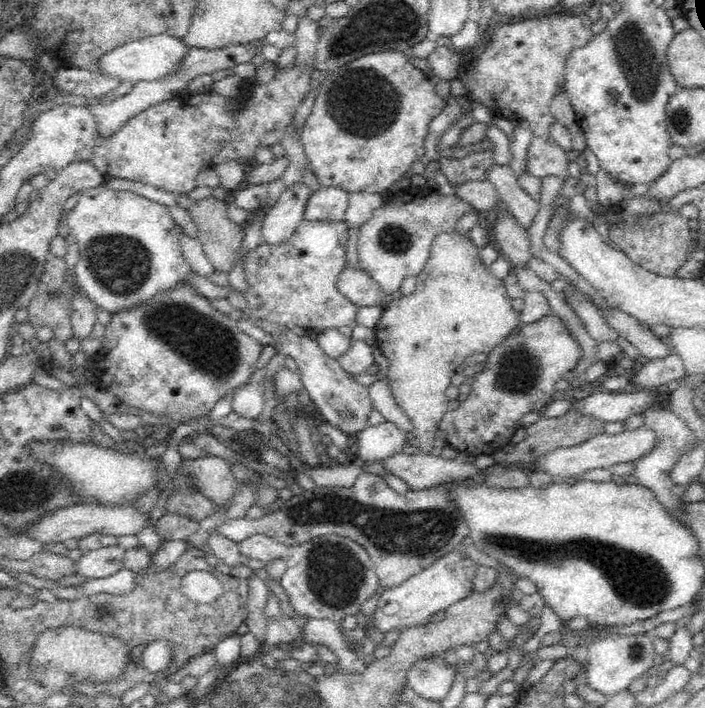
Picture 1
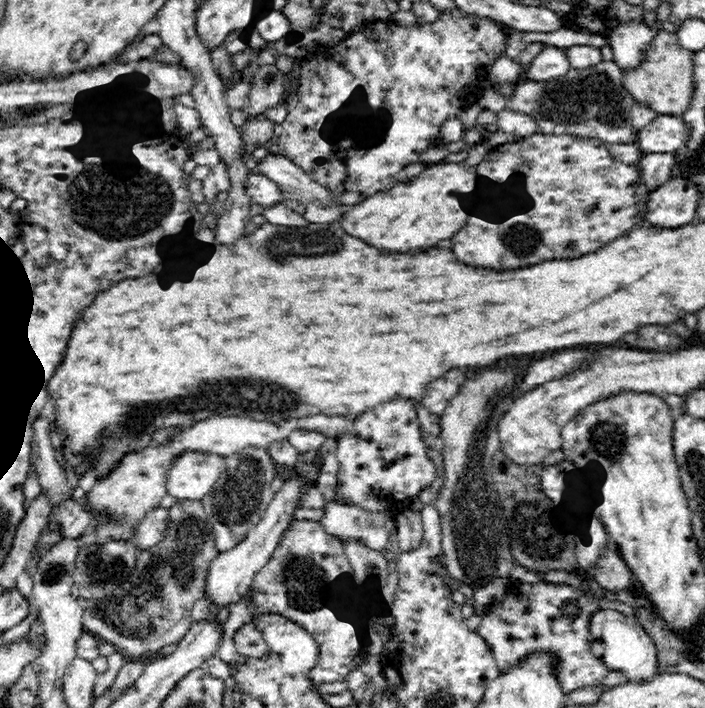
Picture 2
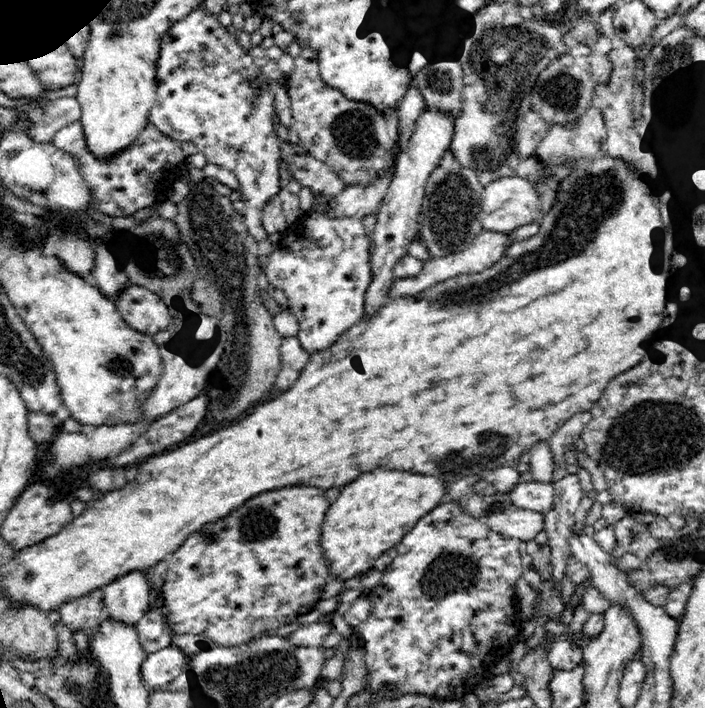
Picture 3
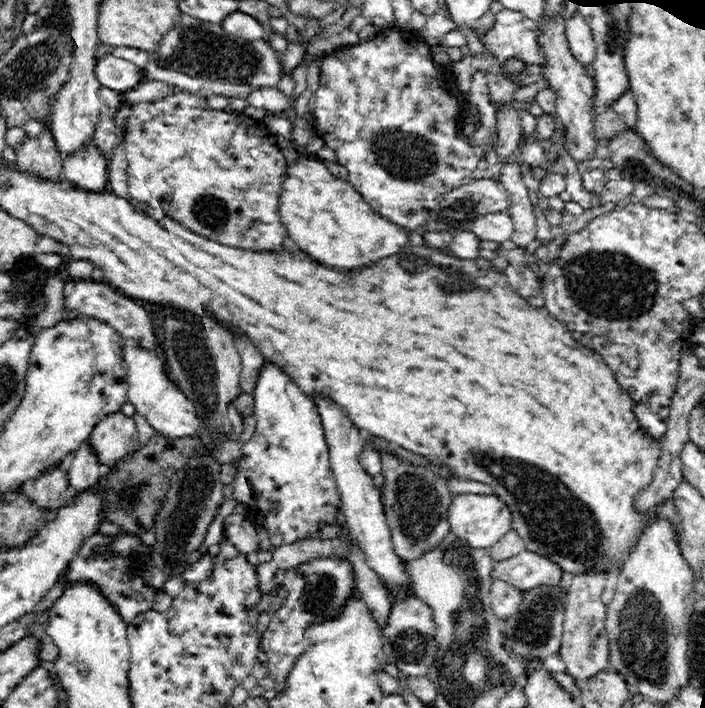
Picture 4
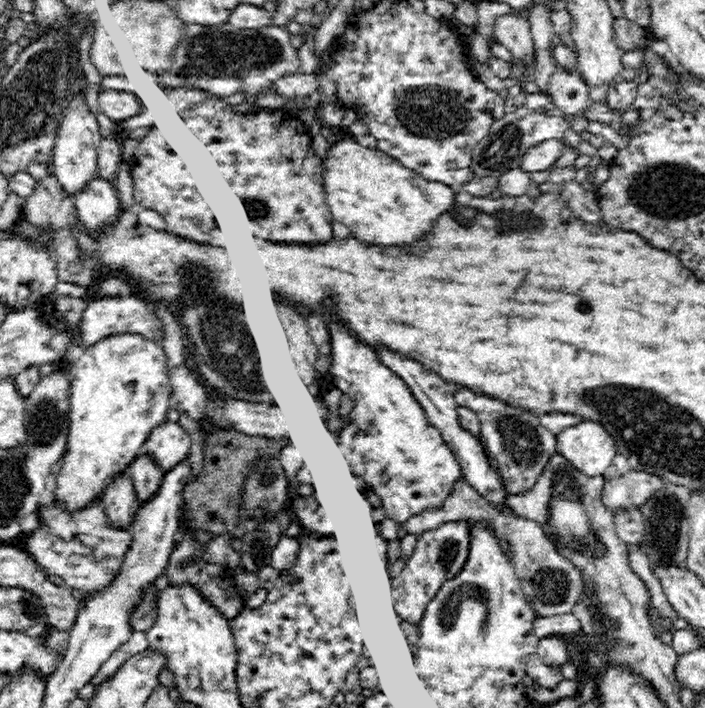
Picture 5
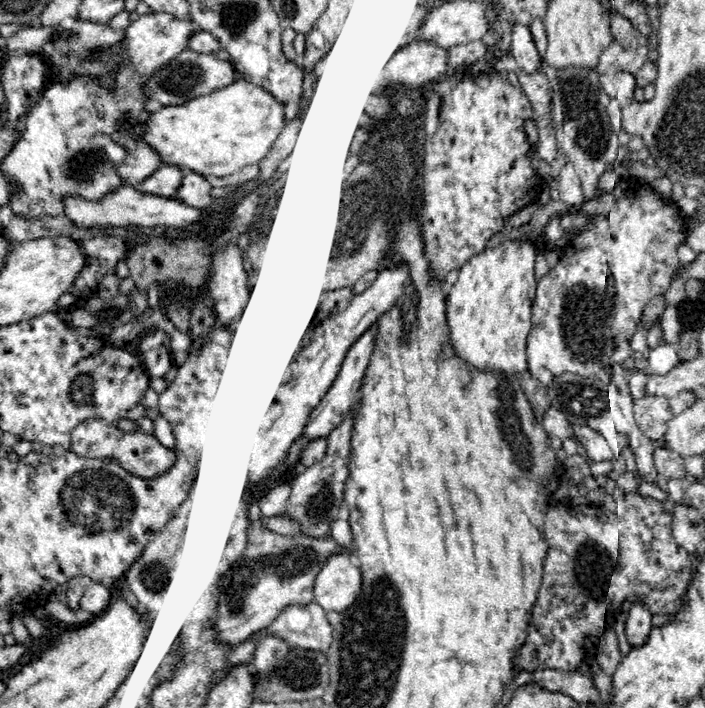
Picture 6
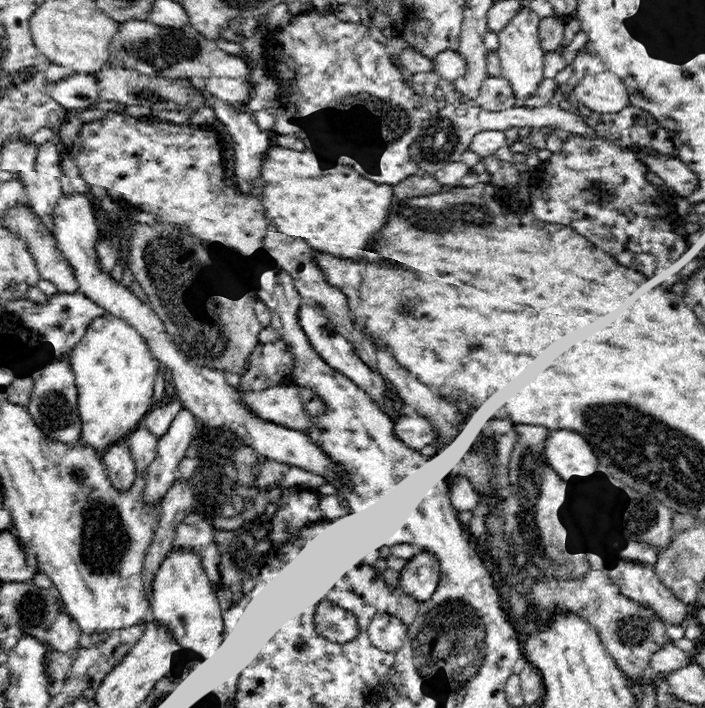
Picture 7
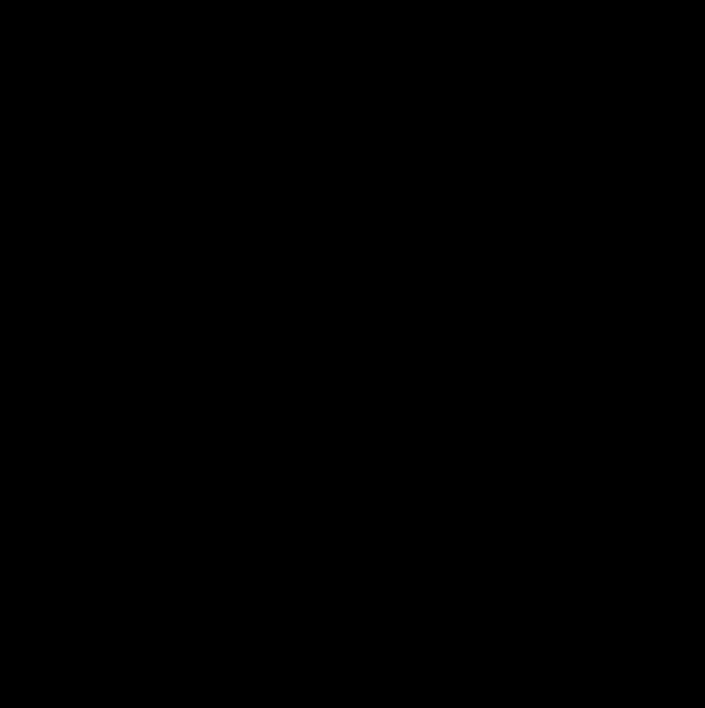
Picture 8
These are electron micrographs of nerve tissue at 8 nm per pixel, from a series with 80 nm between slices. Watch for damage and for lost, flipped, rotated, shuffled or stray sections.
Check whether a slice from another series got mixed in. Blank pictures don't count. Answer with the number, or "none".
1

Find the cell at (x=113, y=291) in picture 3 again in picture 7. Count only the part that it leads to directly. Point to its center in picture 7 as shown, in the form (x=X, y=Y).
(x=143, y=447)

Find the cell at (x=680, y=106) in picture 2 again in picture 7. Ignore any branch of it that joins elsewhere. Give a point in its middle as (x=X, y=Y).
(x=71, y=30)

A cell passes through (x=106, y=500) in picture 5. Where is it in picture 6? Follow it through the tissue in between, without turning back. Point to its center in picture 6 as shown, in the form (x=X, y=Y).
(x=141, y=163)

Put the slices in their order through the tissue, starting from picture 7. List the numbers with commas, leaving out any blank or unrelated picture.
7, 6, 5, 4, 3, 2

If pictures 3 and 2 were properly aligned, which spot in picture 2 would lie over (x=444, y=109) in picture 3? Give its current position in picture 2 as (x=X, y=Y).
(x=220, y=581)

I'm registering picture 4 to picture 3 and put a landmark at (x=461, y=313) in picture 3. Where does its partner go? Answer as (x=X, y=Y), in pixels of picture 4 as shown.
(x=425, y=413)

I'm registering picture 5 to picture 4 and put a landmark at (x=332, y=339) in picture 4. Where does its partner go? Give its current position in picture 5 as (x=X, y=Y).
(x=402, y=306)

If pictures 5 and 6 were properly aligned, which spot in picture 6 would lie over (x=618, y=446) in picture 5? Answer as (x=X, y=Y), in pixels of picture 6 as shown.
(x=347, y=612)

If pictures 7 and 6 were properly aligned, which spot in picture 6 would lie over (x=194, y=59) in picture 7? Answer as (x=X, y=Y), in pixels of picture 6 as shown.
(x=586, y=150)

